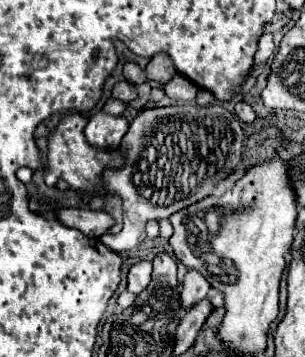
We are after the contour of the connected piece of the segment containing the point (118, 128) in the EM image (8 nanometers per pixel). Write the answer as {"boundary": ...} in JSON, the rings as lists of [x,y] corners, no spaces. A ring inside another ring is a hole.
{"boundary":[[[98,111],[86,125],[86,141],[92,147],[114,151],[118,149],[126,131],[128,131],[128,121],[124,117],[114,117],[106,115],[104,111]]]}

